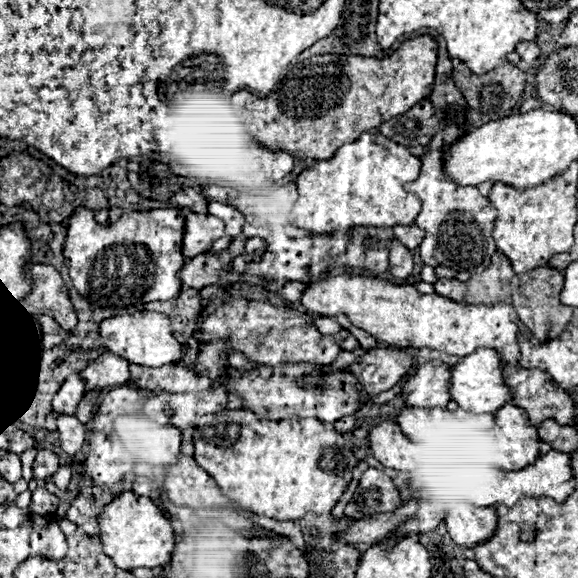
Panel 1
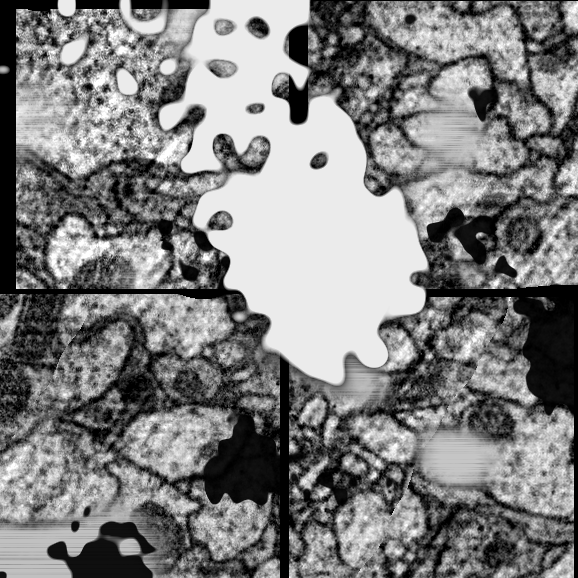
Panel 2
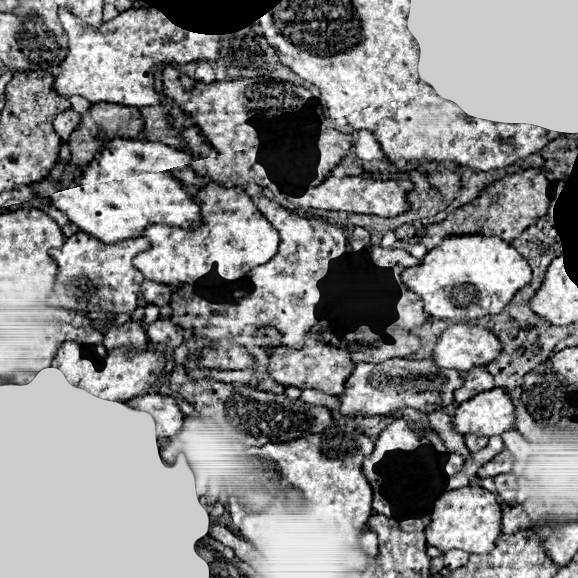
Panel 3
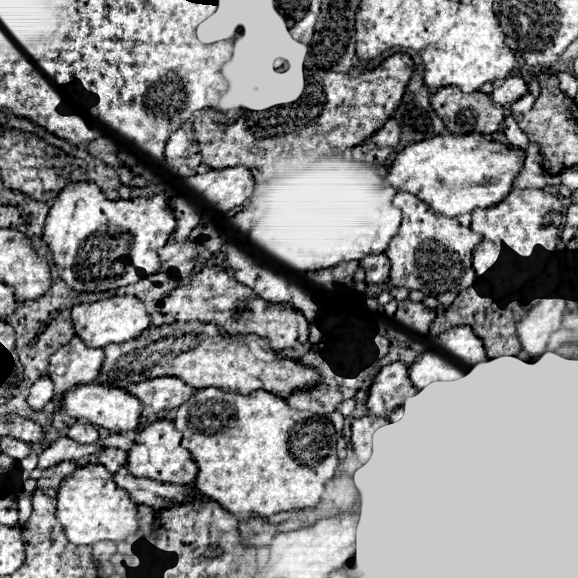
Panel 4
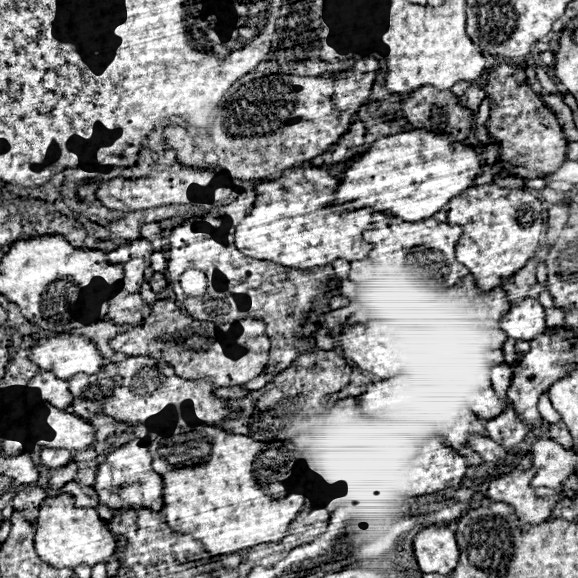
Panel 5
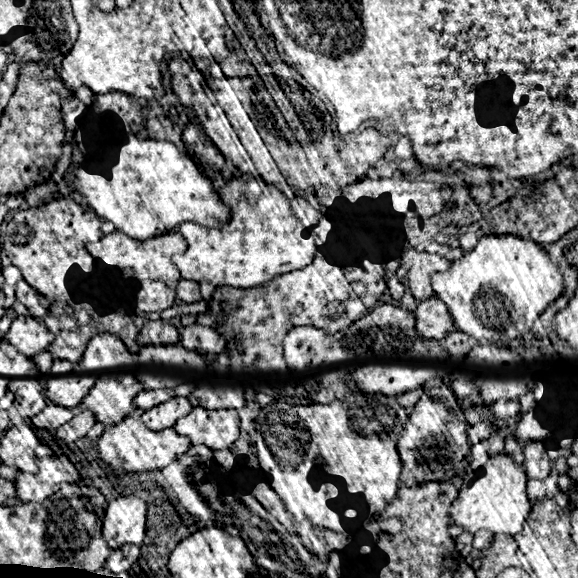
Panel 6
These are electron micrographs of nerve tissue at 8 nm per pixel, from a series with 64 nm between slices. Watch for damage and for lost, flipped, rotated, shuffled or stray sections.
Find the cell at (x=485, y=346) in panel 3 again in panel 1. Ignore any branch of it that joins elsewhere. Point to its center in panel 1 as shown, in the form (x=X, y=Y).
(x=146, y=340)

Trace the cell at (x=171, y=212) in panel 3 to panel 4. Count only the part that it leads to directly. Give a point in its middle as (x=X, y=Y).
(x=454, y=174)

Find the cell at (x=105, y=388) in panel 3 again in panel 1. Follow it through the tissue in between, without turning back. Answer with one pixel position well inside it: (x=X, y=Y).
(x=399, y=314)

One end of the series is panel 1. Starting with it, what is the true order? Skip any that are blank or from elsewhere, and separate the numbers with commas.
1, 2, 4, 5, 6, 3

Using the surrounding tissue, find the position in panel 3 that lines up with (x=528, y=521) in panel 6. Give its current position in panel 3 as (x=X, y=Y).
(x=499, y=543)

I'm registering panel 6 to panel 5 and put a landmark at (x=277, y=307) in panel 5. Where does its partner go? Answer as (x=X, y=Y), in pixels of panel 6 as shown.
(x=274, y=320)

